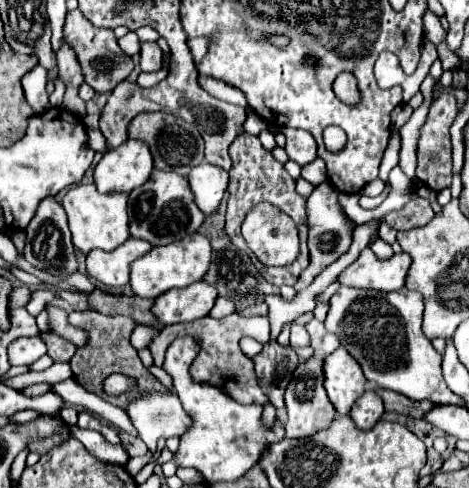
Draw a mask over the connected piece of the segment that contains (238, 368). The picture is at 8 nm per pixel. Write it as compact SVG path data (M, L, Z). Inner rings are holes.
M232 313L232 315L224 317L224 319L202 317L202 319L192 321L192 323L160 325L158 327L158 335L148 345L148 349L152 351L152 357L154 357L154 365L156 367L162 367L164 353L166 353L168 345L176 337L182 337L182 335L194 335L194 337L198 337L202 341L200 355L196 357L196 361L192 365L192 377L194 377L194 381L216 385L222 391L226 391L228 395L232 395L232 399L236 399L238 403L260 403L260 405L266 405L268 403L268 397L264 397L264 393L260 393L258 377L254 373L252 359L248 359L240 351L240 347L238 347L238 341L244 336L255 338L261 344L267 343L270 339L270 323L268 323L268 317L242 317L238 313Z

